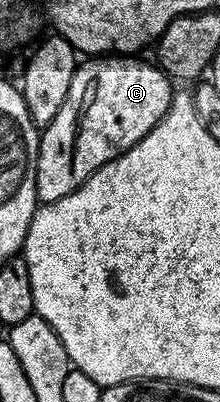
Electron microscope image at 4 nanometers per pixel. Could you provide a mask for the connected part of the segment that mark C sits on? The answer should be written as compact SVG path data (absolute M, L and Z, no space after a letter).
M89 58L86 64L84 61L78 67L71 78L67 98L63 106L59 106L59 114L55 114L50 124L44 125L39 136L35 186L41 204L59 202L59 198L71 194L84 180L91 178L95 170L135 146L135 142L145 137L167 114L175 91L170 77L156 63L144 64L137 59L141 58Z

